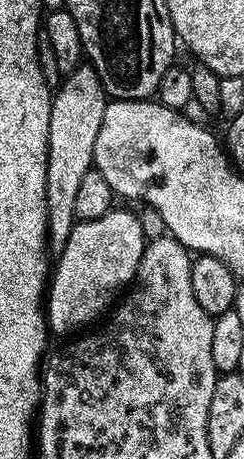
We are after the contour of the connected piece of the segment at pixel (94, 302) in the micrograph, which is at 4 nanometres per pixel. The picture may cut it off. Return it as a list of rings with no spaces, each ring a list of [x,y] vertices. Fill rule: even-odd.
[[[113,208],[105,216],[97,216],[97,220],[76,221],[65,248],[57,255],[59,263],[56,266],[54,263],[45,291],[45,317],[52,335],[74,335],[98,323],[134,283],[145,245],[143,226],[137,215],[119,209]]]

